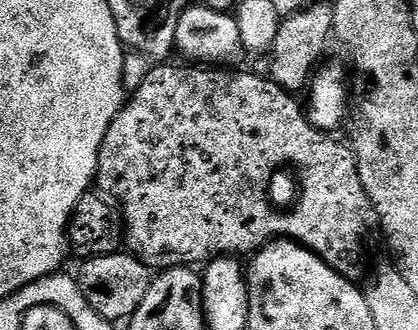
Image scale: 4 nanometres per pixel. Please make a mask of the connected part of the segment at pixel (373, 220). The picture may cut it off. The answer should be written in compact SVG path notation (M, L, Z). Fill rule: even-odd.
M168 65L153 66L152 72L146 77L140 89L130 95L124 108L118 113L106 133L100 150L100 170L98 172L98 187L107 198L115 201L124 216L126 228L126 243L131 254L141 259L149 269L167 269L170 267L186 267L189 265L207 265L217 257L251 257L257 251L274 239L292 239L309 247L315 255L326 261L328 265L342 277L346 277L354 284L368 275L368 262L372 259L372 250L376 247L376 235L381 234L380 218L362 185L362 177L358 173L360 162L356 159L356 152L338 140L332 139L331 134L325 133L313 125L311 118L300 108L300 103L293 92L280 87L271 77L264 79L260 75L251 75L248 71L240 69L209 69L204 65L184 65L188 67L164 67ZM287 163L293 163L304 170L302 175L302 190L298 195L298 202L294 209L277 209L273 207L268 196L272 185L272 178L278 174Z

